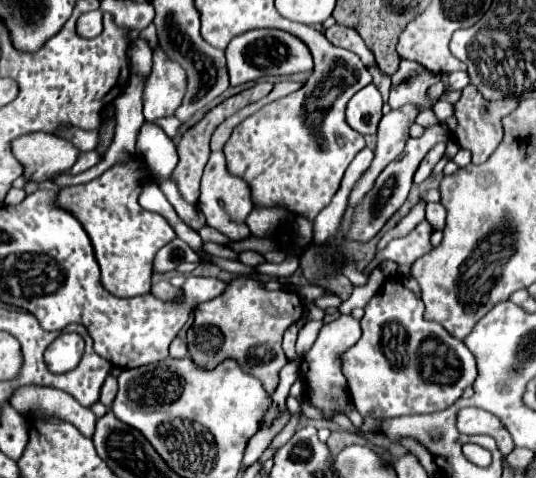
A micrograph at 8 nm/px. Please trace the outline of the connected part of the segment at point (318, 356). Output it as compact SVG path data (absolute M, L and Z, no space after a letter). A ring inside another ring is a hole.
M343 315L331 323L325 323L323 329L319 331L319 337L313 343L313 347L303 355L301 369L303 369L303 377L309 383L309 399L315 405L319 405L321 409L325 409L325 415L343 413L343 399L347 401L347 385L343 383L341 355L349 347L353 347L359 341L359 337L361 337L359 321L355 321L351 315ZM327 385L331 385L331 387L327 387Z

